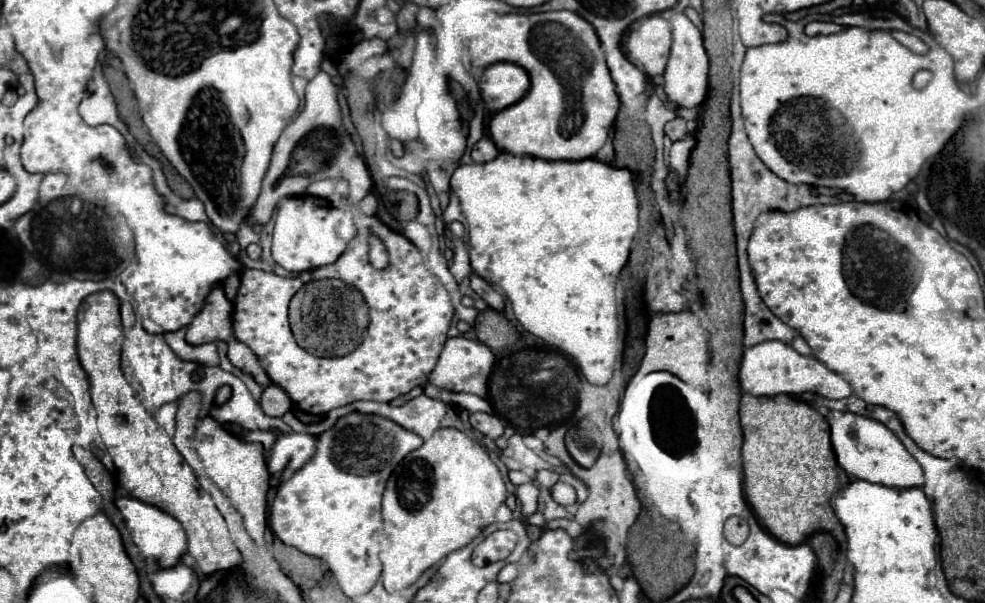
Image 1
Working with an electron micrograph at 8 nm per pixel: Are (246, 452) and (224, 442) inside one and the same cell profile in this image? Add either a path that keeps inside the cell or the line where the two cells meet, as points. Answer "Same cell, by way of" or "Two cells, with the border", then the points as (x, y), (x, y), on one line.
Same cell, by way of (237, 449)

